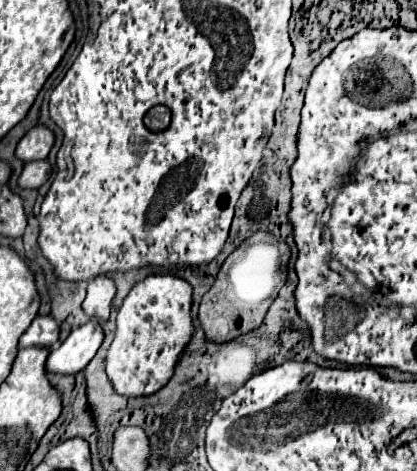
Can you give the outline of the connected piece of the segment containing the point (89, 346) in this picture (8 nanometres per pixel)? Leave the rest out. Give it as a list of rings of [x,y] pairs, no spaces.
[[[97,319],[87,321],[81,327],[75,327],[71,335],[51,351],[47,359],[49,373],[75,375],[87,367],[87,363],[95,357],[97,349],[103,343],[103,327]]]

